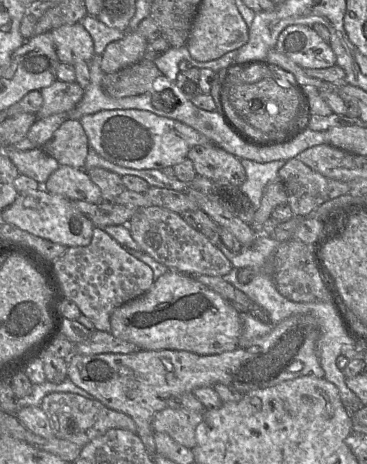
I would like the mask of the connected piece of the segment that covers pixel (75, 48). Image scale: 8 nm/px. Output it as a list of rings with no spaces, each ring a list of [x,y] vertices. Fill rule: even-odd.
[[[78,22],[69,25],[63,25],[56,29],[51,30],[51,33],[56,52],[60,62],[74,65],[77,62],[89,63],[94,57],[94,42],[86,29]]]

